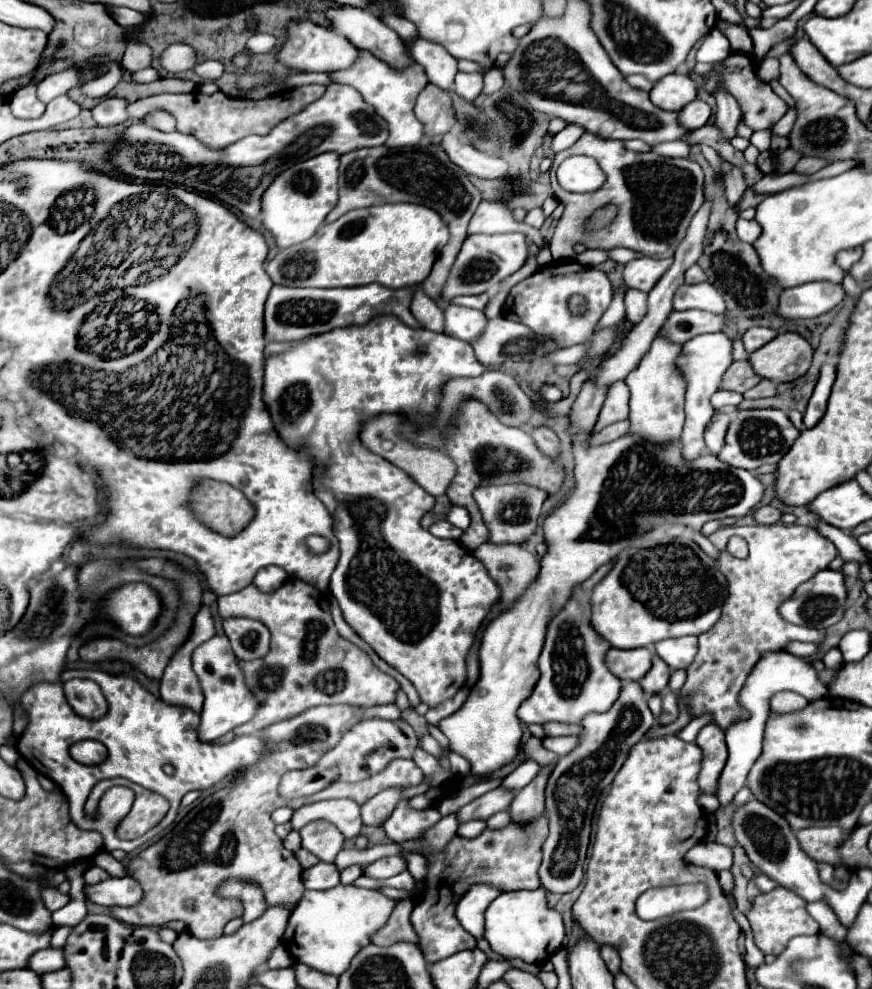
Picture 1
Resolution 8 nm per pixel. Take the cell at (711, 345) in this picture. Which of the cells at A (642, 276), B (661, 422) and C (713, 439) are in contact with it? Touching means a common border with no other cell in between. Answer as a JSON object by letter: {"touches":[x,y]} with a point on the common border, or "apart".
{"A":"apart","B":{"touches":[685,390]},"C":{"touches":[704,431]}}

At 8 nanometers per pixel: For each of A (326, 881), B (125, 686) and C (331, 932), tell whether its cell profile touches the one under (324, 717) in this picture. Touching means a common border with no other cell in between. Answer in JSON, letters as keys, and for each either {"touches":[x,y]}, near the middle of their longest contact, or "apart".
{"A":{"touches":[303,880]},"B":{"touches":[259,760]},"C":{"touches":[299,900]}}

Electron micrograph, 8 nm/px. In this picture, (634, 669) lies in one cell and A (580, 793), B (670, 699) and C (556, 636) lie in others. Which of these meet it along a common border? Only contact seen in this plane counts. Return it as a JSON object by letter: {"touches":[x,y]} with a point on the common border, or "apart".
{"A":{"touches":[631,680]},"B":"apart","C":{"touches":[609,668]}}

